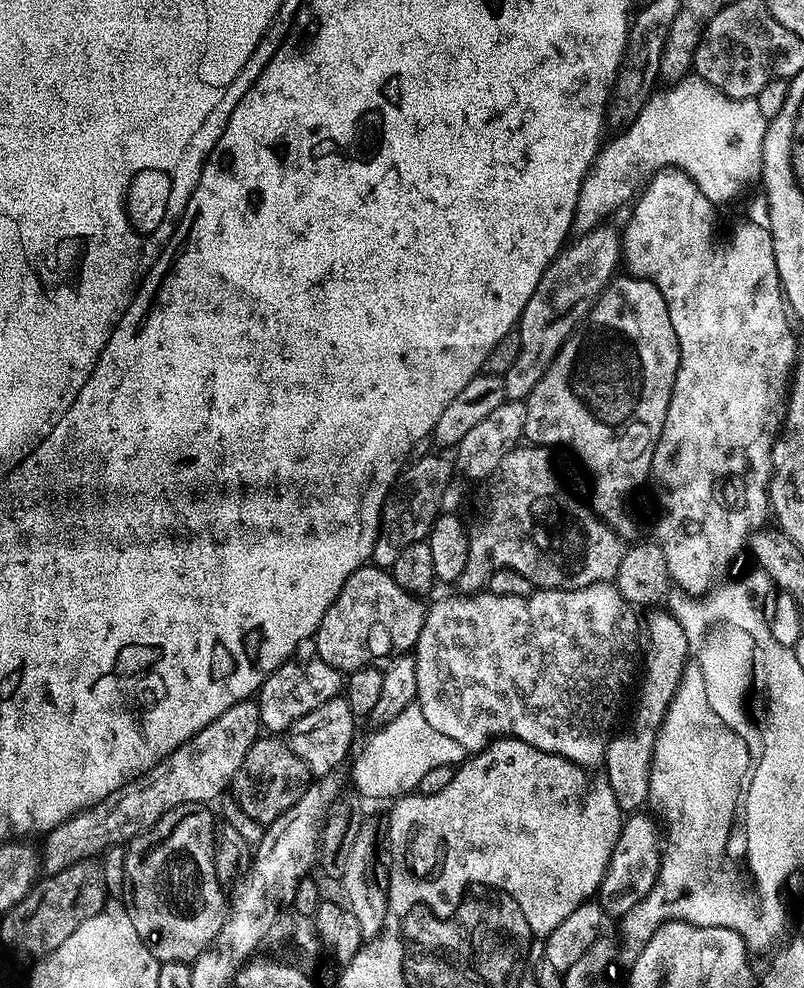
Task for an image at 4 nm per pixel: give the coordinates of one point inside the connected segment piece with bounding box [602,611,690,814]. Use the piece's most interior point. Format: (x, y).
(628, 759)

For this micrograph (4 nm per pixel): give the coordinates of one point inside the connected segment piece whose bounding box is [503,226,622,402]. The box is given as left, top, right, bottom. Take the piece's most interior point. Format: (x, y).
(568, 289)

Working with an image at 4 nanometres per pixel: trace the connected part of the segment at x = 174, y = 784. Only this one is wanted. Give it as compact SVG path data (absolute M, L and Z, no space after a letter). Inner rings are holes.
M249 698L230 706L226 714L222 714L210 726L206 726L201 732L197 732L194 738L190 738L178 750L174 750L162 762L158 762L146 774L131 780L126 786L122 786L114 794L110 794L102 802L98 802L92 808L79 812L66 822L58 825L54 831L47 833L42 844L42 864L47 873L61 872L66 866L74 866L83 860L91 860L99 857L104 849L112 844L124 844L133 840L135 836L141 836L146 830L150 830L170 810L174 810L183 804L203 805L204 800L212 800L220 796L235 781L238 770L246 758L246 750L254 746L254 742L261 735L260 706L255 699Z

